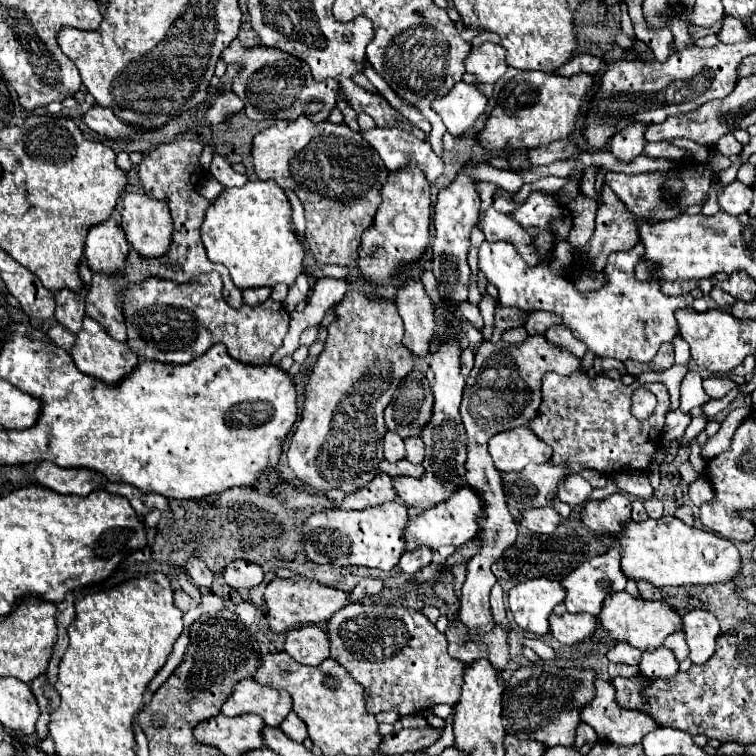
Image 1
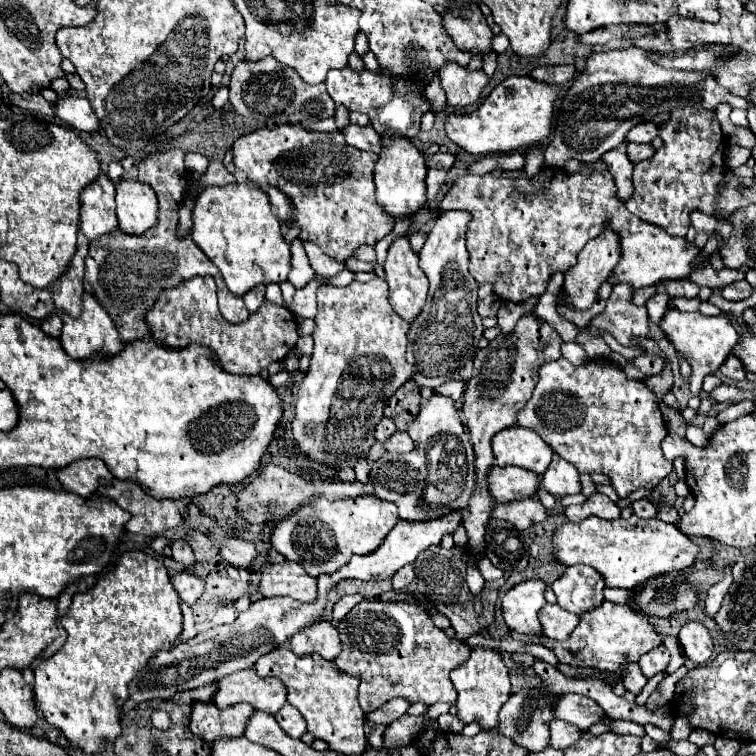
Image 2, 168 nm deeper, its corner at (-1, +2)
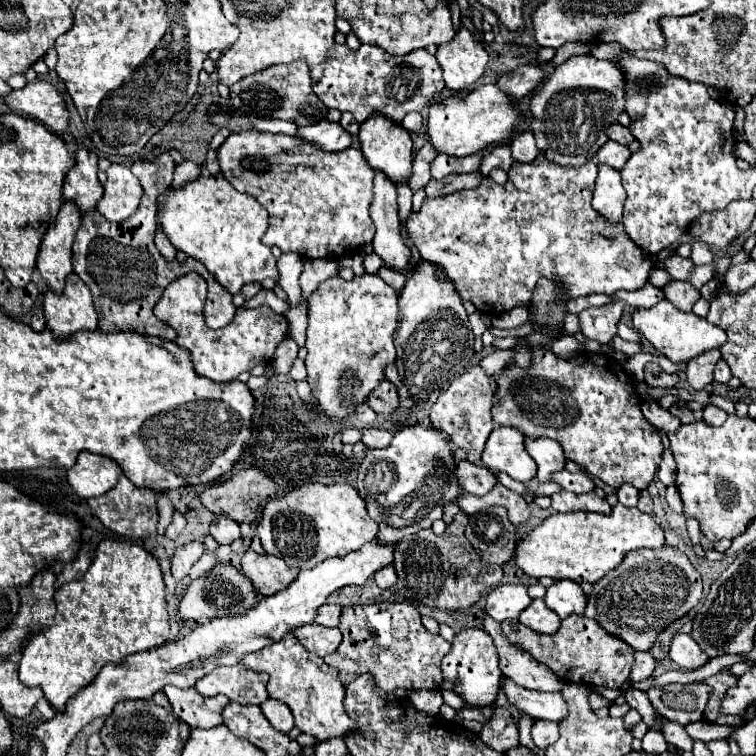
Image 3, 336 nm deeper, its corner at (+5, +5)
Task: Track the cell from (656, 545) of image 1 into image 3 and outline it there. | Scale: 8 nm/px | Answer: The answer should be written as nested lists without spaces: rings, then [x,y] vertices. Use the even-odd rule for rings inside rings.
[[[617,503],[613,507],[611,515],[603,515],[603,513],[587,513],[587,511],[577,511],[577,513],[555,513],[551,517],[547,517],[541,525],[537,525],[531,533],[523,535],[515,549],[513,549],[513,561],[515,565],[529,577],[549,577],[549,579],[571,579],[571,581],[587,581],[587,583],[595,583],[597,579],[601,579],[605,573],[609,573],[611,569],[615,569],[625,553],[629,549],[659,549],[665,545],[665,537],[663,537],[663,529],[655,523],[655,519],[647,513],[641,513],[637,507],[623,507],[621,503]]]

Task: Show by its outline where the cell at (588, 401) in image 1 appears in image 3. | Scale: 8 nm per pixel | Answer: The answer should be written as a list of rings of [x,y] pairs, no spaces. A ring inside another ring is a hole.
[[[533,347],[531,353],[533,355],[529,369],[511,365],[511,369],[497,371],[493,375],[497,383],[493,405],[495,425],[513,427],[525,437],[549,437],[559,441],[569,461],[577,463],[581,469],[587,469],[609,487],[617,489],[623,483],[631,483],[637,489],[647,489],[659,469],[663,443],[661,437],[655,433],[655,427],[643,417],[635,383],[627,375],[623,365],[617,363],[613,357],[587,351],[571,359],[557,357],[549,347]]]

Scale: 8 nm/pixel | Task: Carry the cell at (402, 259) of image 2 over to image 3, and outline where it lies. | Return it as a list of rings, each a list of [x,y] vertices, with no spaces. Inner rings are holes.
[[[375,171],[373,179],[373,201],[371,201],[371,219],[375,223],[373,249],[385,261],[385,267],[405,269],[409,263],[409,249],[405,247],[399,233],[399,215],[397,215],[397,191],[383,173]]]

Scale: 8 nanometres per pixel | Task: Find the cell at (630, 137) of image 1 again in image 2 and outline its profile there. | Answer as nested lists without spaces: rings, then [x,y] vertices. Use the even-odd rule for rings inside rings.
[[[627,140],[621,144],[621,148],[613,148],[613,152],[607,152],[603,158],[607,162],[609,172],[613,174],[613,180],[617,186],[617,196],[625,202],[633,192],[633,184],[631,184],[633,162],[627,156]]]

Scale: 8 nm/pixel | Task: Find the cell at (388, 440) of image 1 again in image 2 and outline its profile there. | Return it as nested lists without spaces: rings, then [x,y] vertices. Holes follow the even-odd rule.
[[[383,418],[379,424],[377,424],[377,432],[375,432],[375,438],[377,438],[377,442],[381,442],[381,444],[385,444],[385,440],[389,440],[389,436],[393,436],[395,434],[395,424],[393,424],[393,420],[389,420],[389,418]]]

